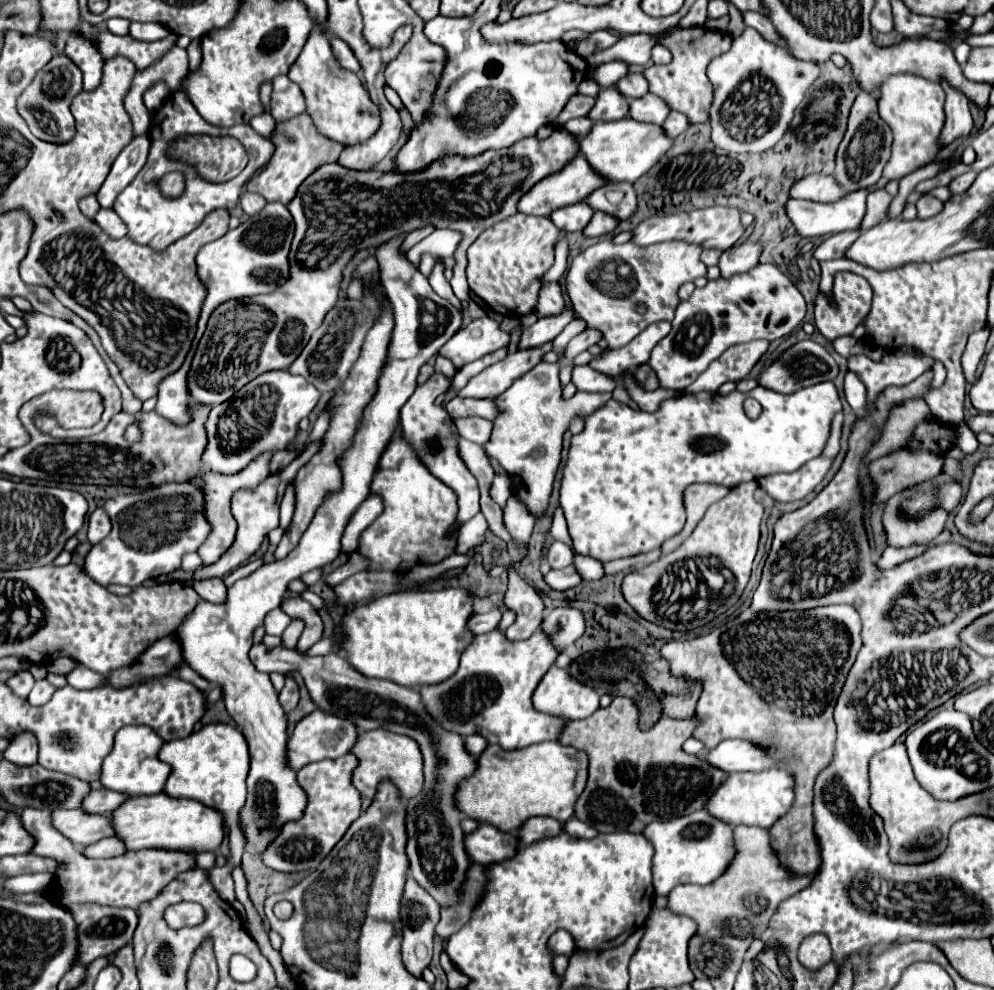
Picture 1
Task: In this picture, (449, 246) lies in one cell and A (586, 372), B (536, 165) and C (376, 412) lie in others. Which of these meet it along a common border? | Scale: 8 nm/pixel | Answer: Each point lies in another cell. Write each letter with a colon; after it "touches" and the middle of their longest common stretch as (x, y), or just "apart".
A: apart
B: touches (455, 230)
C: touches (410, 260)

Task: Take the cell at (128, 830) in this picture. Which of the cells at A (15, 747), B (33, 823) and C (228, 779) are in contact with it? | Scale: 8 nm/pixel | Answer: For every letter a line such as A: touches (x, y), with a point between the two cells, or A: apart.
A: apart
B: touches (162, 849)
C: touches (201, 804)

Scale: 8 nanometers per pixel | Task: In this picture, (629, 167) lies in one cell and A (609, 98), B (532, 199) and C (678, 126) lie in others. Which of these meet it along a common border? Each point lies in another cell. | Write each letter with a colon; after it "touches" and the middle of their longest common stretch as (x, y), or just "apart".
A: touches (610, 120)
B: touches (591, 167)
C: touches (665, 134)

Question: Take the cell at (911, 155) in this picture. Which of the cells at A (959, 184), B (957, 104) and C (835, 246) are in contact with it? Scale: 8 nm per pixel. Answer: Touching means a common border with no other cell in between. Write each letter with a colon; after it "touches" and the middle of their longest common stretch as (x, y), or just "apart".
A: apart
B: touches (945, 115)
C: apart

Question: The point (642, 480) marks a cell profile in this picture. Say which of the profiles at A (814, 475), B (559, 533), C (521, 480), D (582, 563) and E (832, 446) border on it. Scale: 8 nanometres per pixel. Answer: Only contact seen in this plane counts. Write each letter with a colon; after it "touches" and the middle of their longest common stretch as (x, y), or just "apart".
A: touches (789, 472)
B: touches (567, 527)
C: touches (596, 408)
D: touches (590, 556)
E: touches (829, 431)

